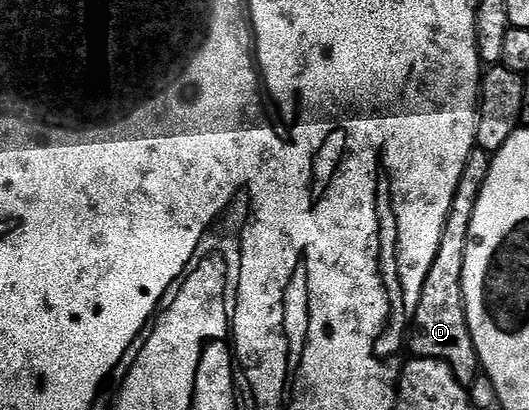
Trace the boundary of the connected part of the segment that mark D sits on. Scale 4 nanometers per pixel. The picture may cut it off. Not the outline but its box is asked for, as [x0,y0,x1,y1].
[408,146,491,386]

